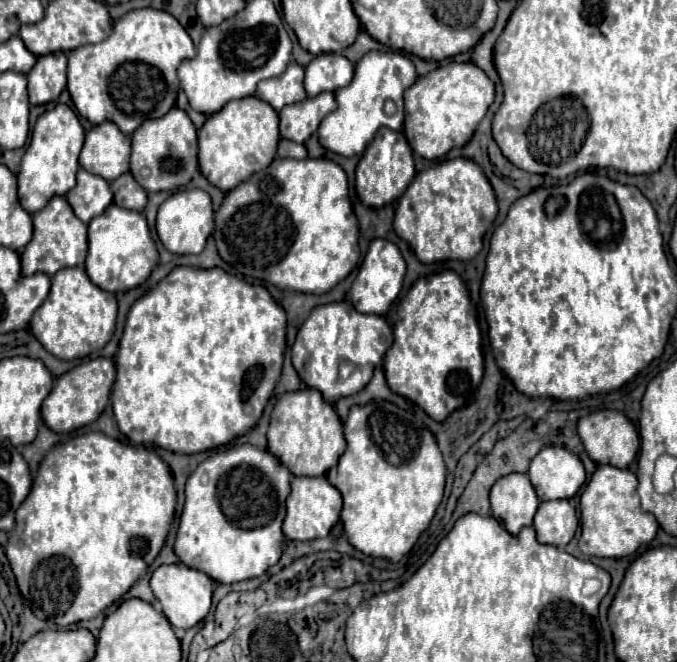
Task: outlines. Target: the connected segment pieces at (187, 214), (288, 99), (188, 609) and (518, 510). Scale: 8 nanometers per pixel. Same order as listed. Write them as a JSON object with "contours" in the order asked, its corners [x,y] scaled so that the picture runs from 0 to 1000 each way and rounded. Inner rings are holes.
{"contours":[[[[300,285],[261,289],[238,307],[232,322],[232,355],[247,379],[261,385],[297,382],[312,349],[315,349],[315,313],[312,298]]],[[[427,95],[427,101],[400,119],[391,119],[380,128],[380,147],[397,156],[406,168],[415,168],[415,162],[427,156],[442,156],[445,150],[453,150],[453,140],[448,134],[448,101],[439,95]]],[[[267,850],[238,853],[235,860],[229,860],[229,866],[223,872],[223,890],[226,890],[229,902],[235,905],[238,923],[256,950],[279,950],[303,935],[303,929],[312,920],[315,887],[318,887],[315,875],[309,875],[303,866],[288,863]]],[[[746,718],[725,739],[725,778],[755,808],[764,808],[775,793],[787,793],[793,766],[796,751],[778,718]]]]}

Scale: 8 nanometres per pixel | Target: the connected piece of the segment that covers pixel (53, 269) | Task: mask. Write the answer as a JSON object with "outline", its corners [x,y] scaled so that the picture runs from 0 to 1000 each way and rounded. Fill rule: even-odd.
{"outline":[[[78,298],[61,319],[49,325],[49,361],[31,382],[31,412],[49,415],[55,409],[81,415],[96,403],[123,403],[129,385],[129,340],[117,334],[96,298]]]}

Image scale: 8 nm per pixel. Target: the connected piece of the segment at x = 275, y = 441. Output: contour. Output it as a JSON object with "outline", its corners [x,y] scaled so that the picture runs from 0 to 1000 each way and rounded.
{"outline":[[[451,585],[421,594],[409,603],[400,624],[394,681],[403,681],[403,687],[409,687],[409,693],[415,693],[415,699],[421,699],[433,718],[480,718],[489,705],[498,702],[501,690],[510,681],[504,633],[498,630],[492,612],[486,612],[465,588]]]}

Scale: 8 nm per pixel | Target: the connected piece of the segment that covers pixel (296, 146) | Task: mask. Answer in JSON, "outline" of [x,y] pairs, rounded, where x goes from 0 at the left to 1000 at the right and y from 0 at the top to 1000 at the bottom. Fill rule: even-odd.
{"outline":[[[415,210],[412,213],[412,237],[430,237],[430,240],[451,240],[453,237],[453,225],[445,216],[427,213],[427,210]]]}

